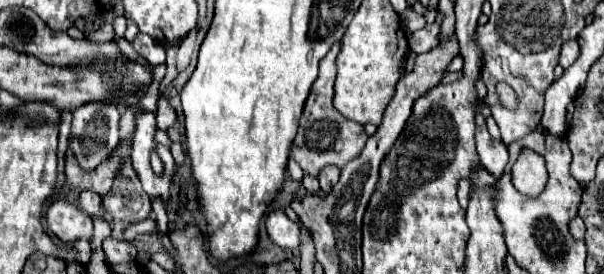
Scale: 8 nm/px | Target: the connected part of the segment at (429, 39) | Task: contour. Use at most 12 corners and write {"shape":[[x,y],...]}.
{"shape":[[440,25],[412,33],[414,53],[426,53],[440,43]]}

